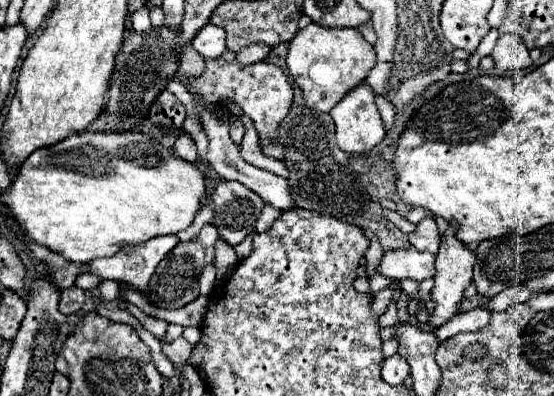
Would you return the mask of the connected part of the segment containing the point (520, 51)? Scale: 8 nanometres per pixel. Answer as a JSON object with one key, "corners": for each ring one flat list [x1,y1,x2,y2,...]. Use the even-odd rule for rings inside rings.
{"corners":[[504,33,500,35,500,39,496,41,496,47,492,51,494,63,498,69,508,71,508,69,526,69,530,67,532,59,528,55,528,47,524,45,524,41,512,33]]}

